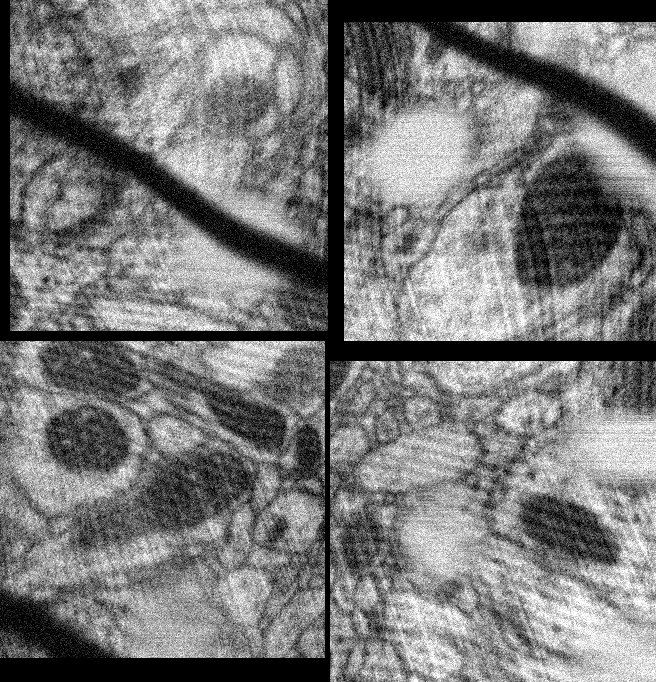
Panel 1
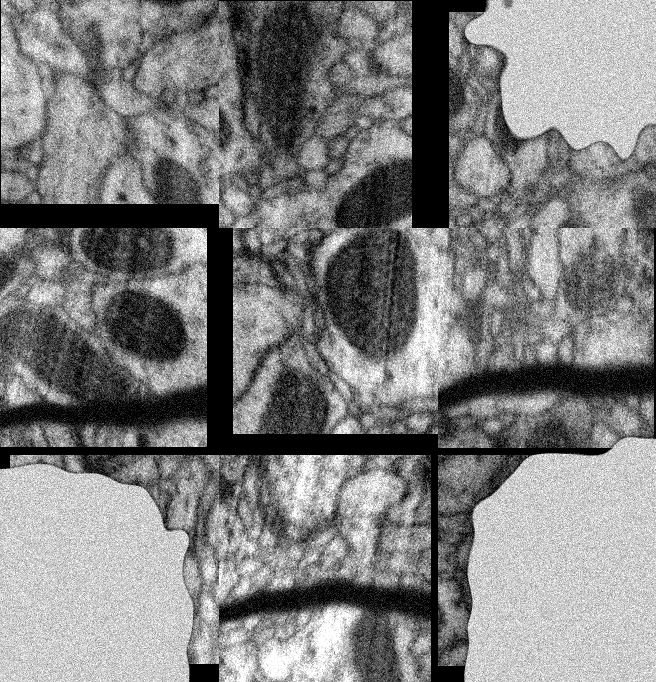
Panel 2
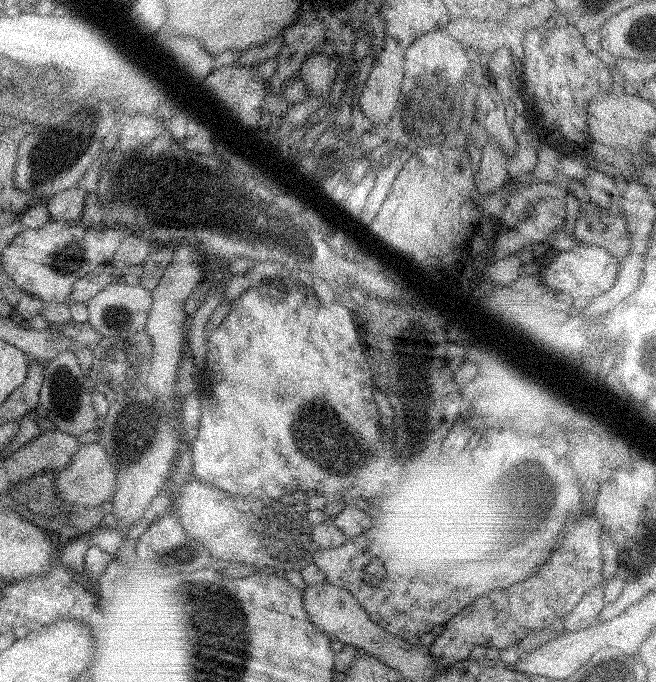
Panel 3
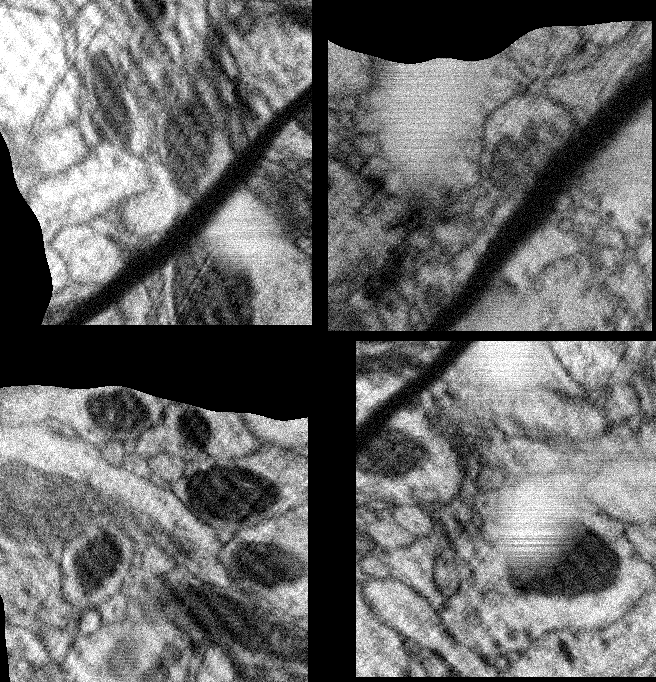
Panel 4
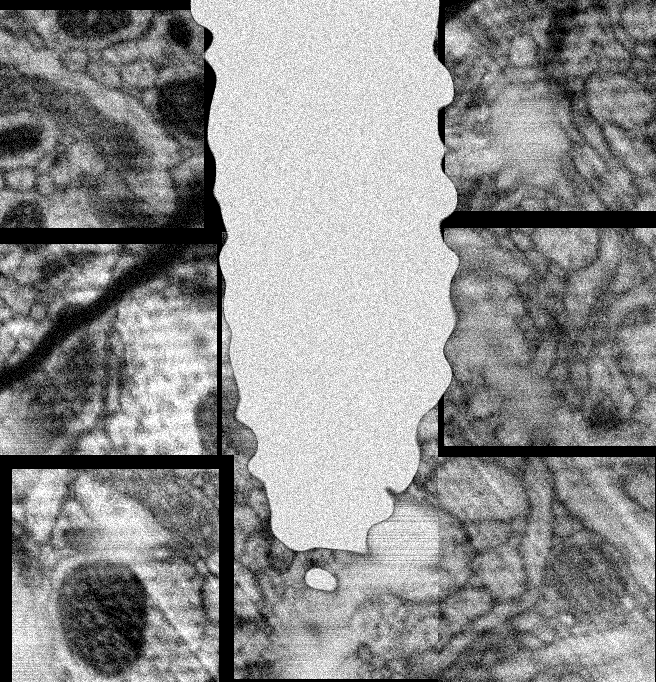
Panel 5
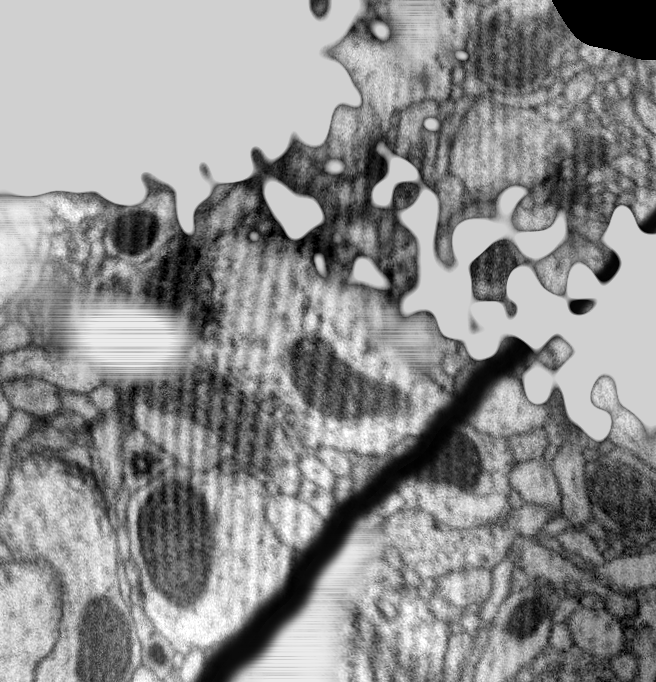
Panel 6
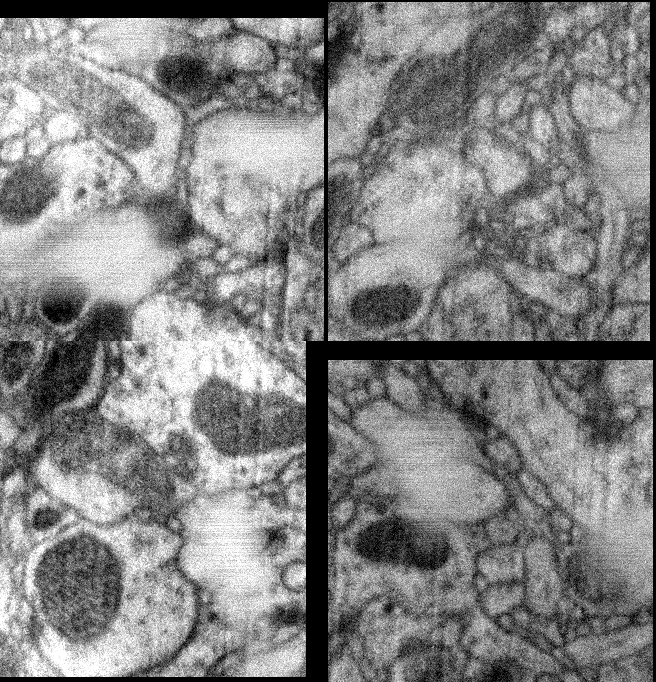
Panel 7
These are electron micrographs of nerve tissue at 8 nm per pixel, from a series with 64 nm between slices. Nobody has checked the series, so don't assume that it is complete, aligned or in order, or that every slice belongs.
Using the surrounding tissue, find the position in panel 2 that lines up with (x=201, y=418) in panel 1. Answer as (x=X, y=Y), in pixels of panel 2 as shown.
(x=34, y=276)

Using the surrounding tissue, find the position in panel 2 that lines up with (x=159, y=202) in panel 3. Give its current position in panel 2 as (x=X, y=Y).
(x=46, y=358)

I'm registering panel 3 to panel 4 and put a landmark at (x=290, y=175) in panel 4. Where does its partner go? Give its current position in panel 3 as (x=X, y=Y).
(x=283, y=509)

